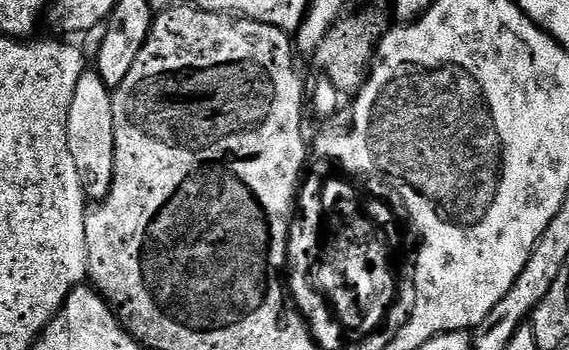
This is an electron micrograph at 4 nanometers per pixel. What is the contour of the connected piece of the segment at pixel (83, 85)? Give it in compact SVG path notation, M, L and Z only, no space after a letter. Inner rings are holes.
M84 71L77 79L73 101L69 107L67 120L67 142L69 155L77 163L77 175L81 175L84 198L98 203L107 196L113 181L115 166L115 140L113 139L112 90L101 79L97 71ZM92 197L92 198L91 198Z

